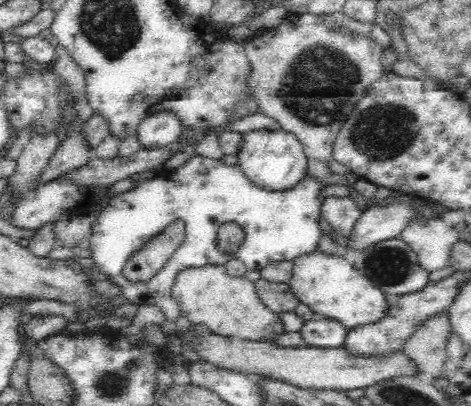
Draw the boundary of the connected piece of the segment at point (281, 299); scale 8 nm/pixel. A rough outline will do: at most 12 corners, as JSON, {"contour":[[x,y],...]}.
{"contour":[[287,282],[254,285],[271,312],[291,312],[299,304]]}

